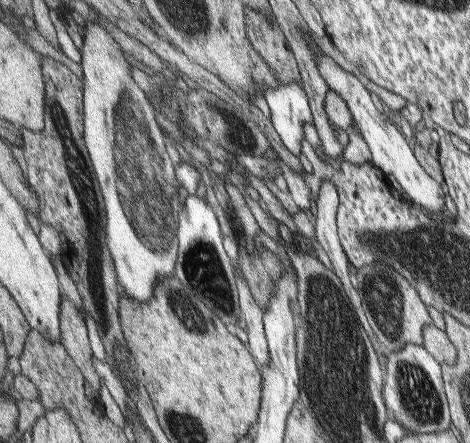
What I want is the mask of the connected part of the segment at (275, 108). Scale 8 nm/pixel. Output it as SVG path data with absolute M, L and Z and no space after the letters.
M291 82L276 89L267 88L265 99L271 110L275 130L285 146L299 156L303 138L303 124L313 123L313 113L304 83Z

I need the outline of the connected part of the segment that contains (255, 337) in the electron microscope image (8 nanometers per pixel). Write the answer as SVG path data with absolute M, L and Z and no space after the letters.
M238 268L238 270L241 272L238 279L238 290L240 292L242 312L245 315L245 318L243 319L246 321L246 327L247 327L246 334L248 335L249 350L253 352L253 356L257 357L257 362L261 362L263 366L267 367L269 365L269 362L271 362L271 353L265 332L265 324L264 324L265 312L262 310L261 306L257 304L257 300L255 300L255 296L253 296L253 292L251 292L251 288L249 288L249 284L247 284L247 280L245 280L245 276L243 276L242 274L243 270L241 270L241 268Z

